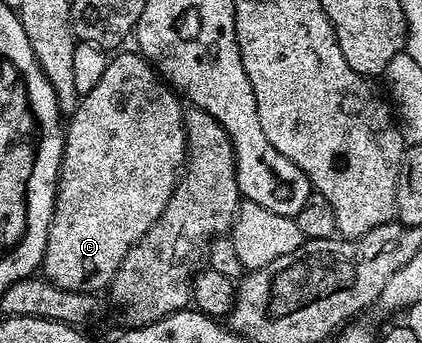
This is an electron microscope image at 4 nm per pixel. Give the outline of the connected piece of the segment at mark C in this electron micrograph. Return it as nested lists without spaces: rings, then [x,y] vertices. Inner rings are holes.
[[[140,51],[121,52],[110,59],[107,70],[103,70],[103,78],[95,85],[95,90],[84,93],[77,101],[77,108],[68,117],[65,128],[65,153],[61,159],[61,175],[57,177],[57,201],[53,207],[53,221],[47,234],[47,250],[43,261],[43,275],[55,286],[72,292],[91,292],[94,294],[108,289],[113,283],[115,274],[127,258],[127,254],[155,226],[155,222],[163,214],[169,204],[171,194],[177,189],[177,182],[187,164],[187,129],[185,127],[185,113],[178,93],[159,75],[156,68],[141,55]]]

